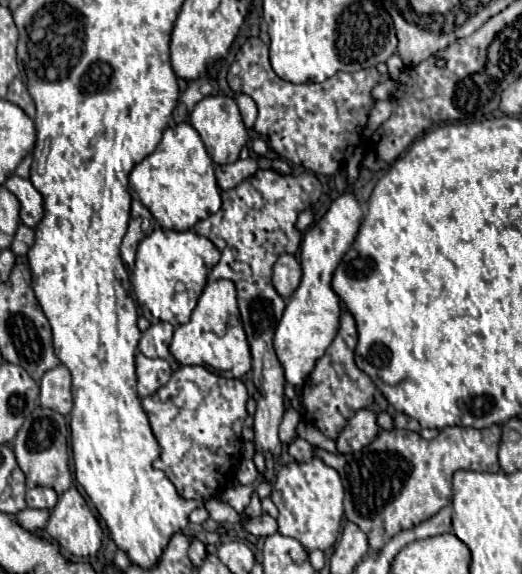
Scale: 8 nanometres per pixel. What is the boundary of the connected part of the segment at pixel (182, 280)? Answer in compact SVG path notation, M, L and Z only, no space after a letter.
M157 227L147 235L137 249L133 269L133 289L149 323L169 321L171 325L183 325L189 321L199 295L207 283L207 275L217 265L221 253L207 239L193 231L165 231Z

